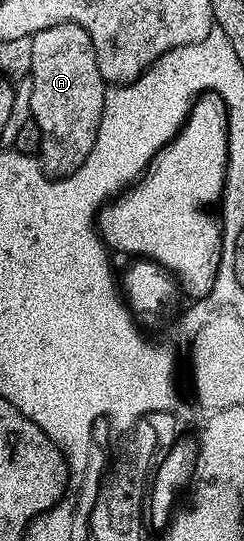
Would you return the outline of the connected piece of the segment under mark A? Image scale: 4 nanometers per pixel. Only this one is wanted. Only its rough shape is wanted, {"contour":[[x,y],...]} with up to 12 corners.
{"contour":[[84,27],[34,34],[40,160],[68,175],[98,138],[108,82]]}

